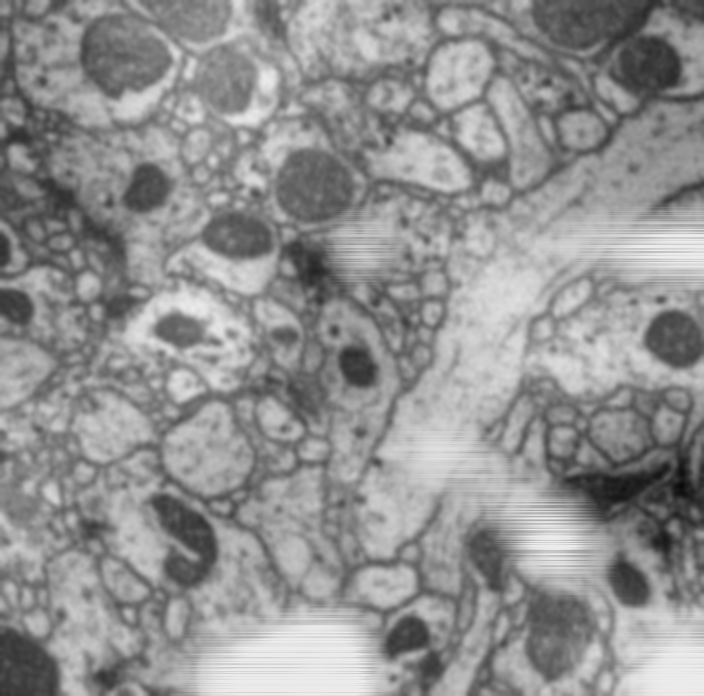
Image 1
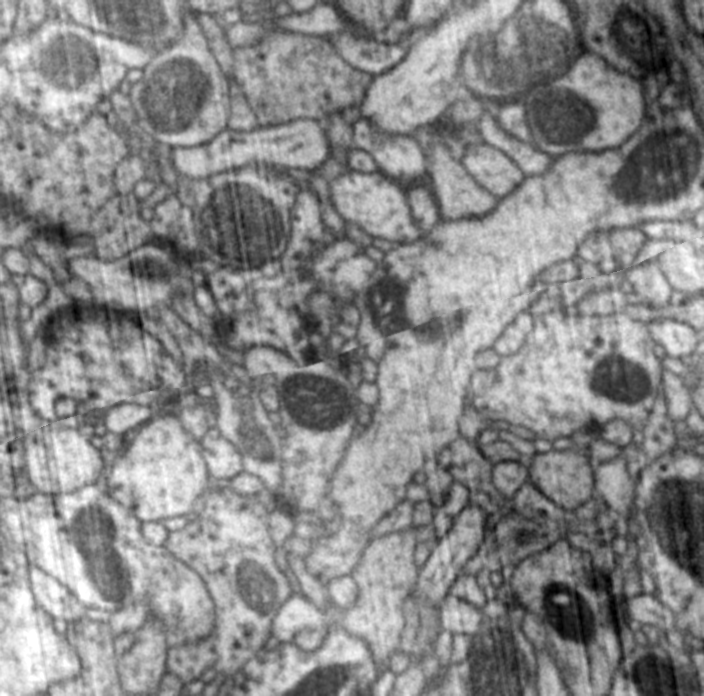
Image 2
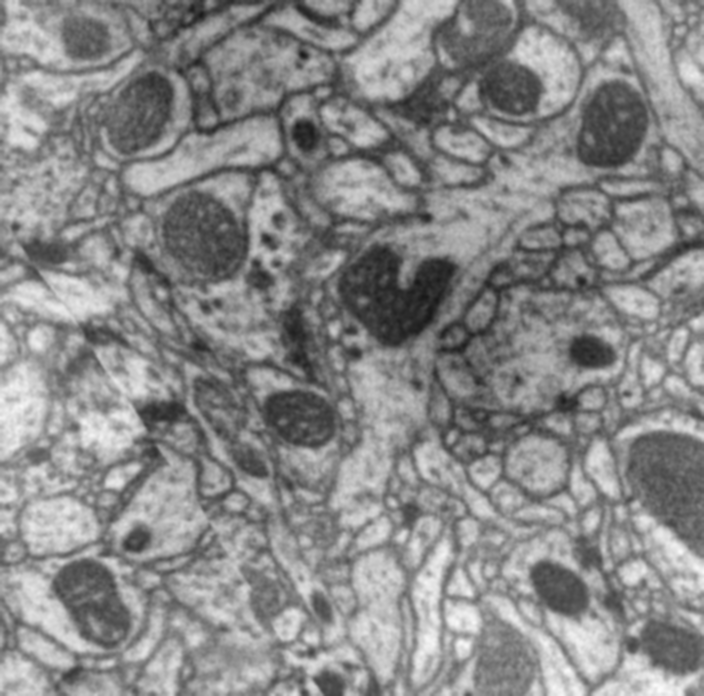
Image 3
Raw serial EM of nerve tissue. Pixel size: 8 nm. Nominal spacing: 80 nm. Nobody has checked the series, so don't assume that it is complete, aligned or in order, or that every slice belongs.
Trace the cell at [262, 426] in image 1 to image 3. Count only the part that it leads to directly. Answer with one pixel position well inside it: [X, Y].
[217, 482]

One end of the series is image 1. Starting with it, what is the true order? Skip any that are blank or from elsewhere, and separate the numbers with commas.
1, 2, 3

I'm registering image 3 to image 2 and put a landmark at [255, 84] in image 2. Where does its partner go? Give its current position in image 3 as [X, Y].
[218, 78]

